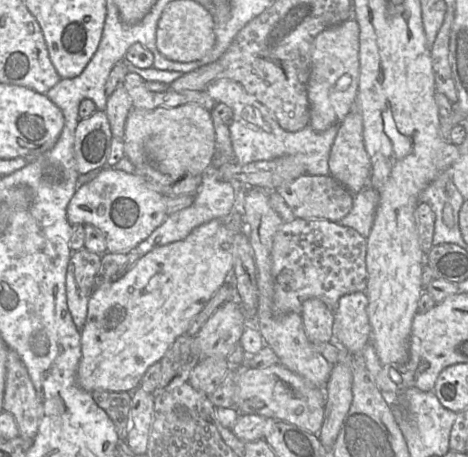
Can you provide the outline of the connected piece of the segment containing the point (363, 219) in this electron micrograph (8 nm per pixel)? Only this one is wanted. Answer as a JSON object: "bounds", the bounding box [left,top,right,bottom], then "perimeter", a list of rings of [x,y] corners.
{"bounds":[338,187,379,238],"perimeter":[[[366,187],[353,195],[353,205],[350,212],[338,223],[357,231],[367,238],[370,234],[379,194],[371,187]]]}

